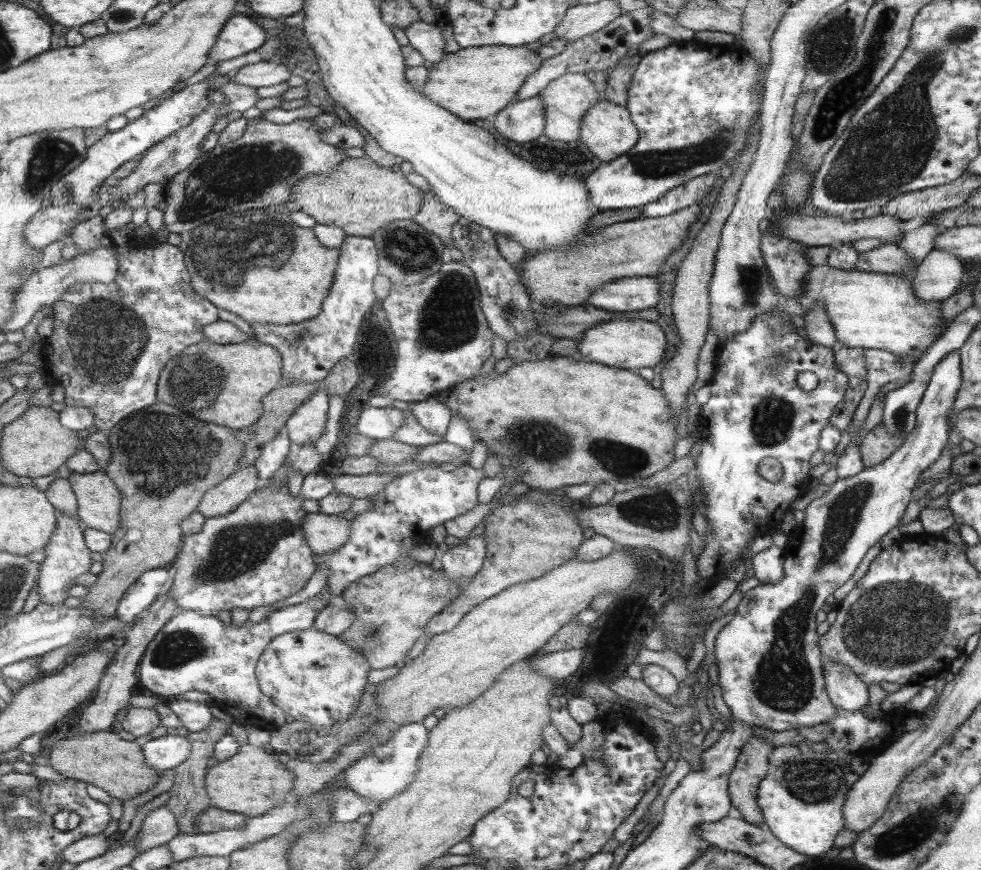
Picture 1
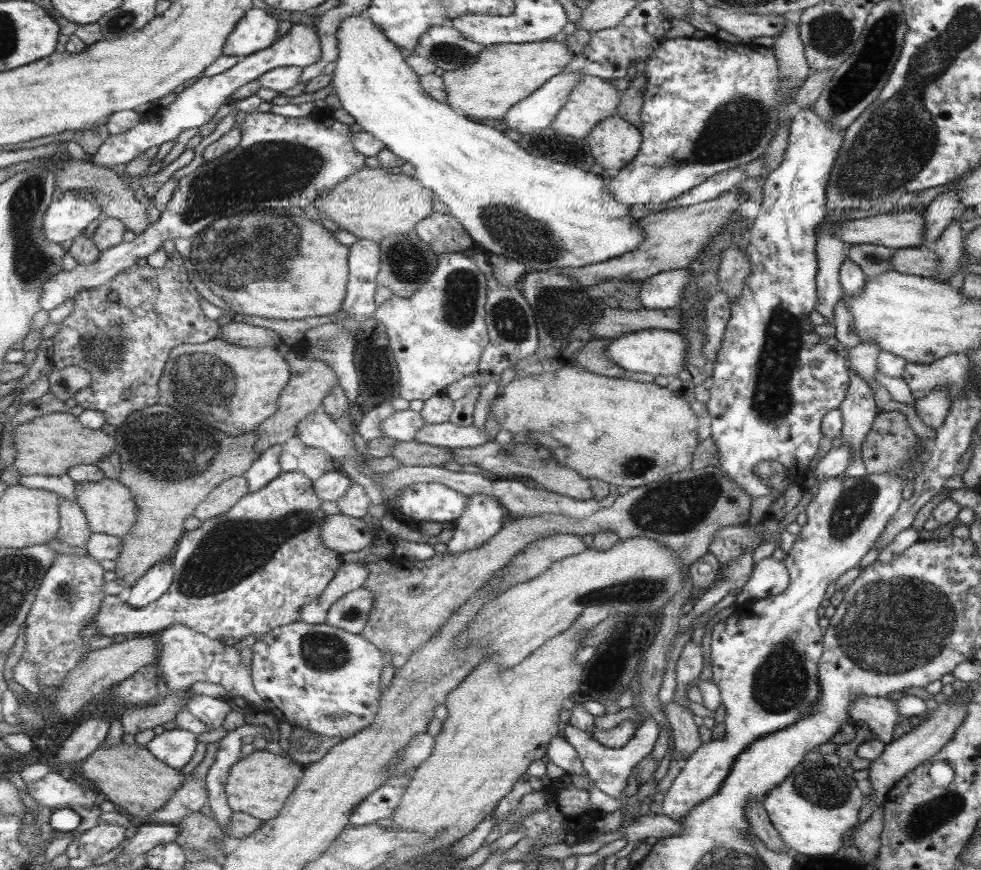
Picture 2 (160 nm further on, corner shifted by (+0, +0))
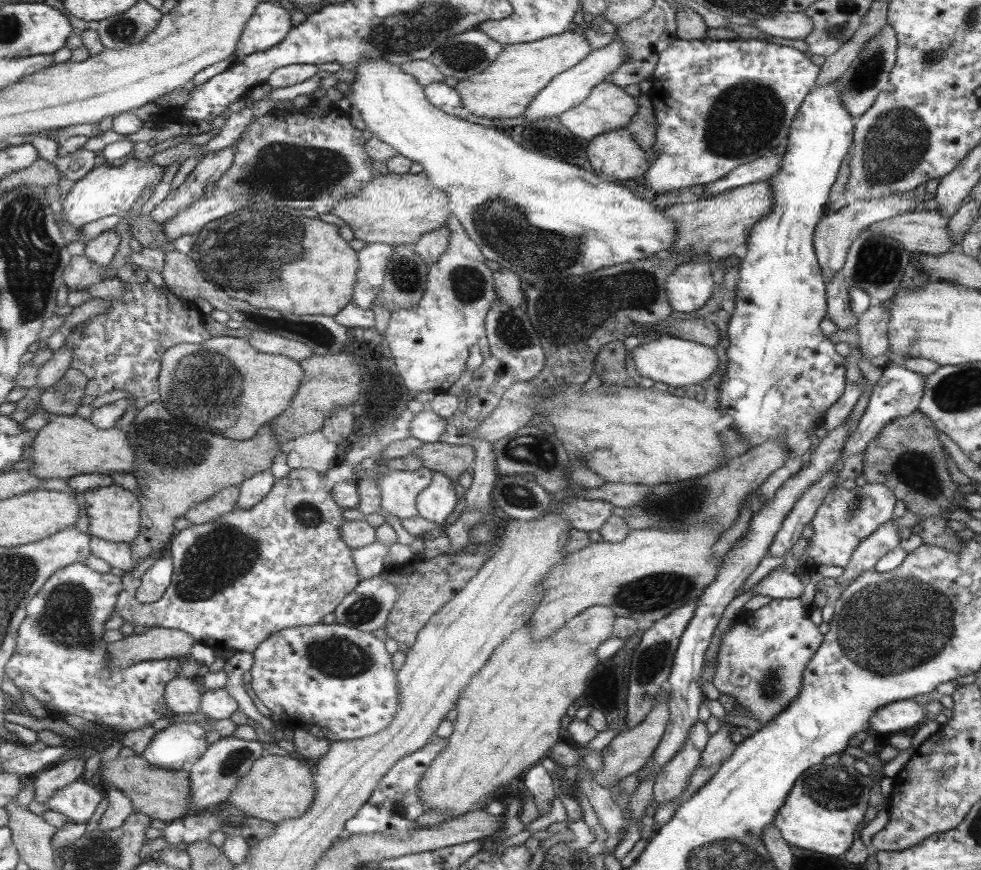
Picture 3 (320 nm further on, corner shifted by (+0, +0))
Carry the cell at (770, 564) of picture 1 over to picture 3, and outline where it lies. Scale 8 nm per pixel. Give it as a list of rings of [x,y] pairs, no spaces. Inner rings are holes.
[[[781,568],[771,570],[749,591],[754,595],[761,594],[770,596],[772,599],[797,599],[803,592],[804,582],[799,580],[799,576],[787,573]]]

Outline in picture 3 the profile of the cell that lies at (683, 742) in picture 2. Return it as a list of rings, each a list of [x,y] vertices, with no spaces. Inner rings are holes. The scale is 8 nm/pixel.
[[[696,722],[689,730],[685,745],[673,756],[667,765],[656,774],[652,785],[653,804],[658,806],[672,802],[688,788],[688,780],[694,768],[698,766],[701,752],[704,750],[710,735],[706,724]]]

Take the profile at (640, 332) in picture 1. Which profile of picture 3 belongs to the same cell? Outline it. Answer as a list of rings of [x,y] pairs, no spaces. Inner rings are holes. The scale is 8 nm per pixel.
[[[663,335],[647,344],[641,342],[629,352],[629,356],[641,376],[650,378],[653,382],[663,382],[667,386],[678,387],[679,391],[686,388],[699,389],[701,382],[707,381],[713,373],[722,368],[719,356],[711,347],[668,335]]]

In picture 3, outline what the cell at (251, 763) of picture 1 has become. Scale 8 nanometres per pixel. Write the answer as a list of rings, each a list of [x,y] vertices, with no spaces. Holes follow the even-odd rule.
[[[266,755],[257,760],[250,773],[241,779],[227,802],[235,804],[250,818],[262,819],[276,826],[285,820],[301,818],[313,806],[317,792],[313,770],[289,756]]]

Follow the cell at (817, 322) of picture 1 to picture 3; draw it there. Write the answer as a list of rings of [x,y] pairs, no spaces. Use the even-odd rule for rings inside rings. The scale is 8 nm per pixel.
[[[907,191],[903,194],[891,194],[891,196],[879,198],[879,200],[855,200],[851,204],[845,204],[838,211],[821,217],[813,234],[812,246],[815,248],[817,263],[823,269],[825,286],[833,278],[833,274],[843,267],[846,253],[861,230],[864,230],[871,224],[881,222],[881,220],[914,212],[920,209],[919,206],[923,201],[915,200],[913,191]]]

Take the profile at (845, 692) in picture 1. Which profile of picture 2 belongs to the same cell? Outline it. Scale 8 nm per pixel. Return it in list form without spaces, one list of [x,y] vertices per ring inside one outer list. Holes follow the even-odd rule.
[[[855,695],[852,702],[848,703],[851,722],[857,725],[866,724],[875,740],[885,745],[891,742],[895,723],[900,716],[889,698]]]

